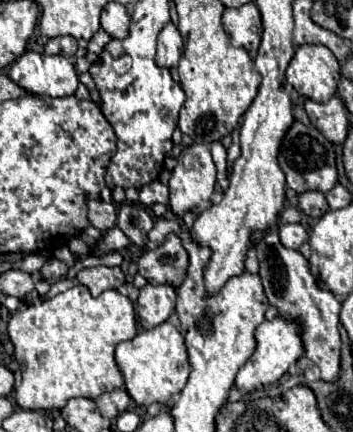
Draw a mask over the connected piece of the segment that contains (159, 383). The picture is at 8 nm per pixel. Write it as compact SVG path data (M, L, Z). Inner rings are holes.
M161 323L153 329L137 333L129 341L119 343L115 349L115 361L125 377L125 389L129 397L137 405L145 405L145 407L151 403L173 401L185 387L191 369L183 333L171 323Z

